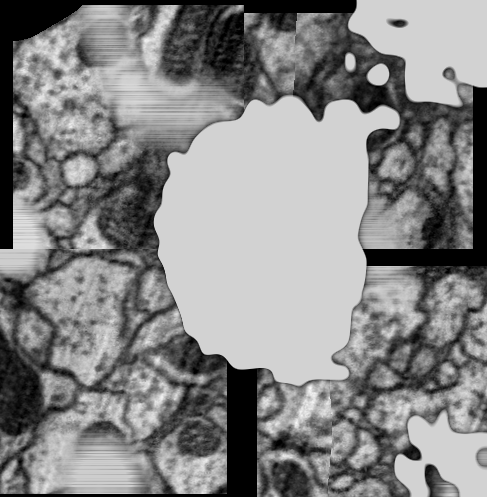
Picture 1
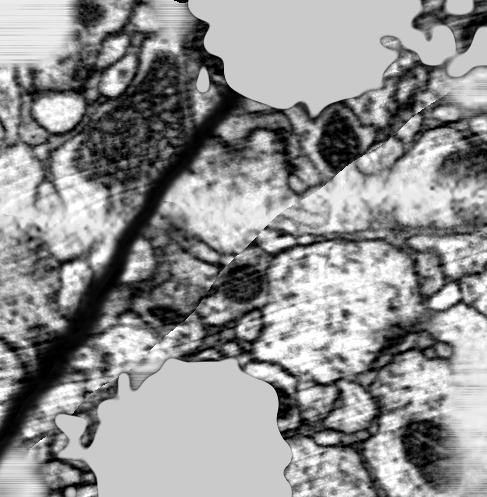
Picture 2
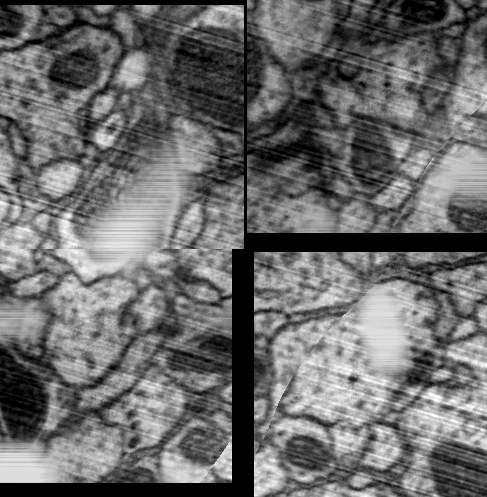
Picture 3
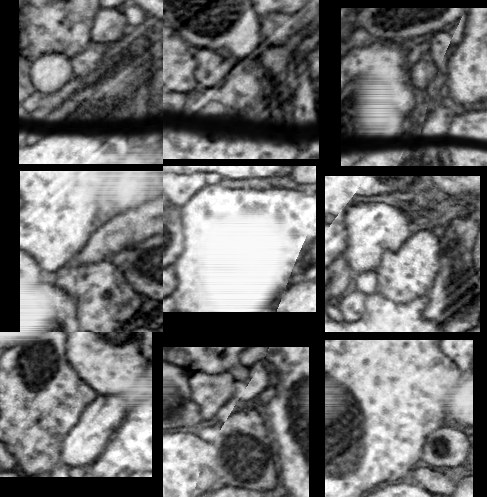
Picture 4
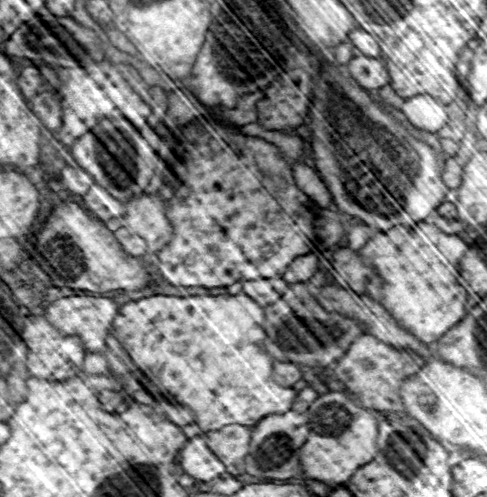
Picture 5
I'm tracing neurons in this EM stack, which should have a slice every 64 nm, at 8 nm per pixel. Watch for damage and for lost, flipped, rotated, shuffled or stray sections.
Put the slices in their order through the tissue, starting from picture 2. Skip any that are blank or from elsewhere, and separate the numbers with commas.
2, 3, 5, 4, 1

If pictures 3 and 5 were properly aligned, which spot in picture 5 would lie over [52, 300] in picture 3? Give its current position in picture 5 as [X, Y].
[449, 247]

